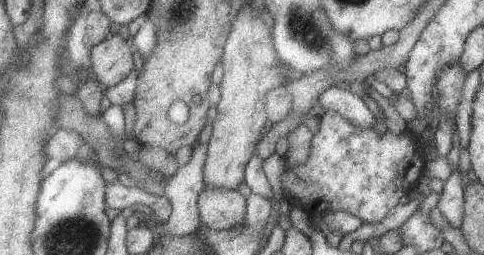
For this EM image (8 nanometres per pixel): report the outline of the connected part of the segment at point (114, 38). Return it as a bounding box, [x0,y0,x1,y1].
[89,34,133,88]

